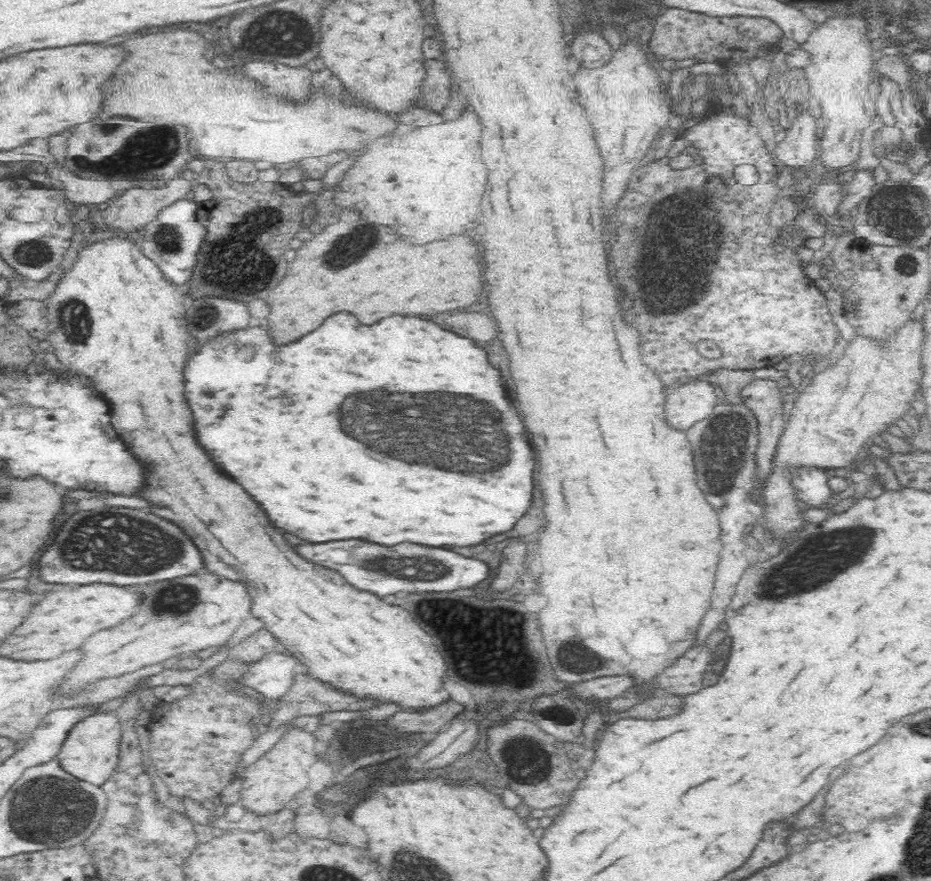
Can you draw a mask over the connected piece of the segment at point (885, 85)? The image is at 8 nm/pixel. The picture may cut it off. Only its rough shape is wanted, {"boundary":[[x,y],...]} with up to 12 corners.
{"boundary":[[882,78],[876,103],[877,117],[885,125],[902,130],[907,123],[902,106],[902,89]]}

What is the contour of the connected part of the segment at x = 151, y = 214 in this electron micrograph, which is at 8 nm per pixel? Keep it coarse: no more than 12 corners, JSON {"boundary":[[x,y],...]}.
{"boundary":[[166,186],[126,188],[100,208],[98,228],[140,231],[165,206],[193,189]]}

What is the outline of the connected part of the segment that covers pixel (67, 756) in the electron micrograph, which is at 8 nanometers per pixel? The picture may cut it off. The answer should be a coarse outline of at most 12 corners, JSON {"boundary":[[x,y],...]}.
{"boundary":[[90,714],[65,735],[57,761],[104,784],[119,766],[122,724]]}

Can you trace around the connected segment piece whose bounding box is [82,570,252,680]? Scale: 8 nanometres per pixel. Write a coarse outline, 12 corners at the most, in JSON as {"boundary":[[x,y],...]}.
{"boundary":[[208,570],[138,586],[84,642],[92,680],[228,640],[252,602]]}

